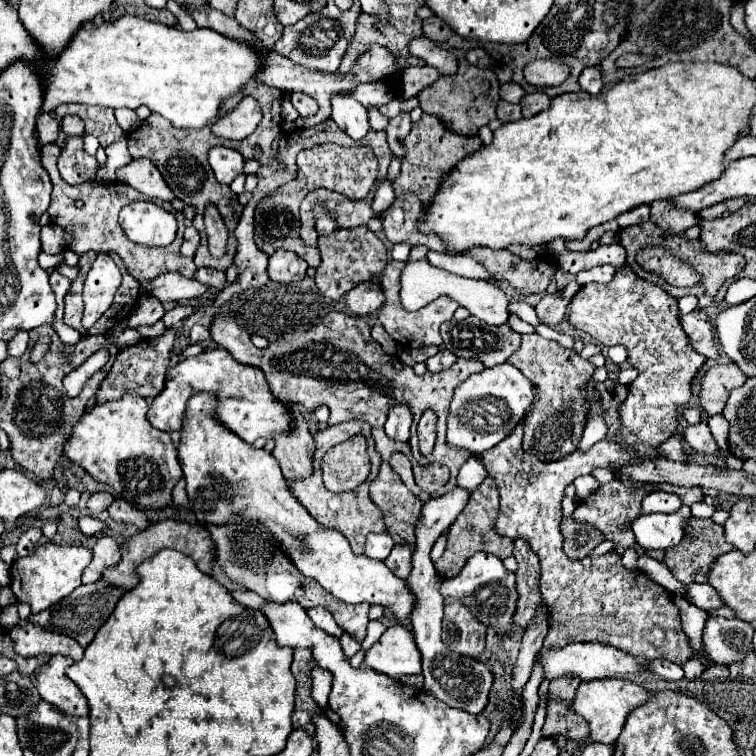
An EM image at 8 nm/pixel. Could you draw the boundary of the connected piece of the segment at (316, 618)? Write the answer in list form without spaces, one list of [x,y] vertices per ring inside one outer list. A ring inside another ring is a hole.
[[[307,608],[307,614],[309,614],[309,618],[313,620],[313,624],[317,628],[333,634],[335,638],[341,638],[343,630],[335,624],[335,620],[331,618],[331,612],[329,610],[325,610],[325,608]]]

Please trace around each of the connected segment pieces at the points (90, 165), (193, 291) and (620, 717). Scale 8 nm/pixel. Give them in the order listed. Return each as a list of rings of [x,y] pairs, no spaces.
[[[67,138],[61,144],[61,156],[59,156],[59,172],[61,178],[67,184],[79,184],[83,180],[93,180],[97,172],[97,160],[95,156],[89,156],[83,148],[83,138]]]
[[[167,272],[167,274],[157,276],[151,282],[143,282],[141,290],[151,292],[163,304],[167,304],[167,302],[181,304],[185,300],[193,300],[193,298],[203,296],[209,288],[205,284],[199,284],[195,278],[183,278],[181,274]]]
[[[601,678],[601,680],[591,680],[591,682],[581,682],[575,698],[571,702],[571,710],[579,714],[587,724],[589,724],[589,738],[599,744],[615,744],[617,736],[623,730],[623,722],[627,714],[643,704],[649,698],[649,692],[635,682],[619,680],[619,678]]]

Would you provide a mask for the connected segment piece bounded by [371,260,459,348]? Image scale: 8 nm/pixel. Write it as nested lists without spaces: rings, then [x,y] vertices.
[[[391,260],[383,272],[375,278],[371,278],[371,282],[379,284],[385,292],[385,304],[381,306],[379,310],[379,322],[381,326],[387,330],[387,334],[403,348],[423,348],[423,346],[439,346],[443,340],[441,340],[441,334],[439,334],[439,326],[447,320],[453,318],[455,310],[459,308],[459,304],[455,304],[455,300],[451,298],[439,298],[431,304],[427,304],[425,308],[421,308],[419,312],[407,312],[403,310],[401,302],[399,302],[399,274],[403,270],[405,262],[397,262],[397,260]]]

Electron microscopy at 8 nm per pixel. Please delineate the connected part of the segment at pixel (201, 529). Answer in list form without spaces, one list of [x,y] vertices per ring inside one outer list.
[[[161,520],[157,524],[151,524],[147,526],[143,532],[139,534],[133,534],[133,536],[127,536],[125,542],[121,544],[121,562],[117,566],[111,566],[103,572],[103,580],[107,580],[109,584],[115,584],[115,586],[123,586],[123,588],[133,588],[137,582],[139,582],[139,574],[137,574],[137,566],[145,560],[149,560],[153,554],[157,554],[159,550],[163,548],[173,548],[173,550],[179,550],[183,552],[185,556],[189,556],[195,566],[209,574],[211,576],[211,566],[213,566],[213,560],[215,560],[215,542],[211,540],[211,534],[207,530],[207,524],[201,524],[201,522],[187,522],[187,520]]]

